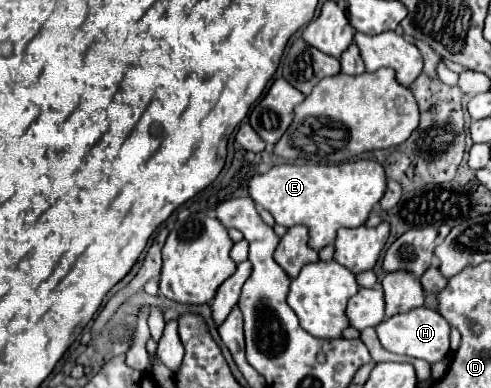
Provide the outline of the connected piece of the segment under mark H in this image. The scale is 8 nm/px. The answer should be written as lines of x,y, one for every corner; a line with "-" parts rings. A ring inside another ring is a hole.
426,306
414,308
406,314
390,316
388,320
376,326
376,334
388,352
420,358
420,360
426,360
428,364
442,360
450,350
450,324
436,310
430,310

